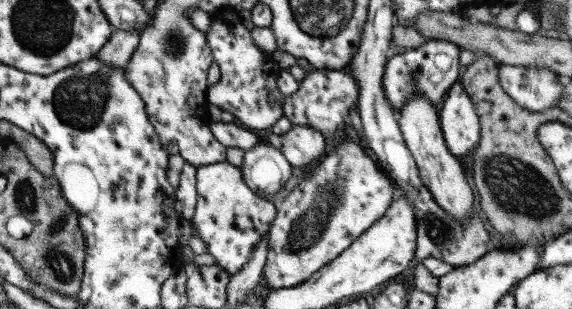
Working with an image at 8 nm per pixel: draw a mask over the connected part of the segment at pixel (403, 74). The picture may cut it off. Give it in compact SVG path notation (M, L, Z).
M430 40L416 49L406 50L389 58L383 75L383 88L389 104L395 113L412 94L428 98L437 111L449 89L459 81L461 47L451 41Z

